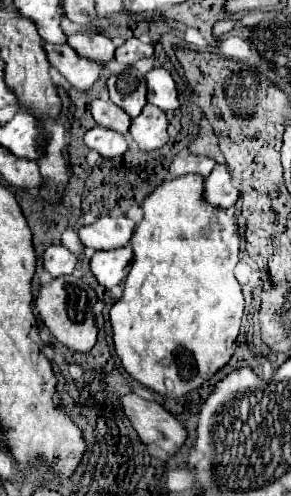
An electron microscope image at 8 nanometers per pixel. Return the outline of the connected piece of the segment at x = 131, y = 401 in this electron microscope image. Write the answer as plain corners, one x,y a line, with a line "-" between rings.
127,394
121,398
123,410
143,444
155,444
167,454
175,454
187,440
187,428
161,404

